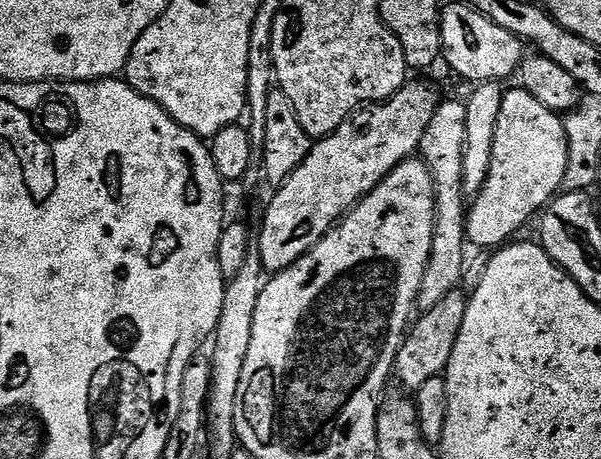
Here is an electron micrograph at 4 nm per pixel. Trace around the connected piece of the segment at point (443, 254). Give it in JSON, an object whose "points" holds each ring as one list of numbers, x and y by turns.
{"points":[[456,99,450,100,449,103,441,102,437,106,434,117,430,117,430,125,426,125,426,134,422,137,418,152,419,158,426,165,434,181,436,194,434,237,430,245,428,263,422,273,420,292,416,298,417,308,421,312,434,309,434,305,438,305,438,301,442,301,446,293,457,290,461,286,466,260,470,255,464,234,466,196,462,189,462,149,465,141,466,102]]}

